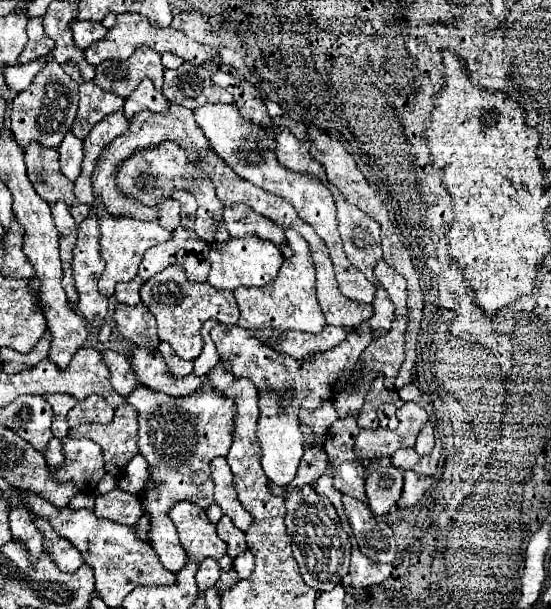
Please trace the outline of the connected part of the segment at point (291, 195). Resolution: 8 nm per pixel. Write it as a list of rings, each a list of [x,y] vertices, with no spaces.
[[[234,103],[204,105],[202,109],[194,111],[194,117],[196,117],[196,123],[202,127],[202,131],[206,133],[208,141],[212,143],[214,151],[226,161],[226,165],[230,169],[234,169],[246,181],[284,197],[296,209],[296,213],[324,239],[324,243],[330,251],[330,259],[334,263],[340,291],[354,301],[372,303],[376,297],[376,287],[356,267],[352,267],[352,263],[344,257],[344,249],[342,249],[342,241],[340,241],[340,233],[338,233],[338,221],[336,221],[336,205],[334,205],[330,189],[326,185],[322,185],[316,177],[308,177],[304,173],[292,173],[292,171],[284,169],[276,161],[274,133],[266,133],[258,125],[244,121]]]

